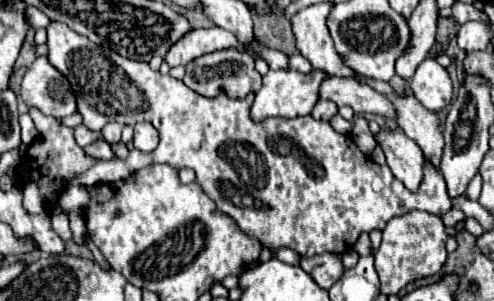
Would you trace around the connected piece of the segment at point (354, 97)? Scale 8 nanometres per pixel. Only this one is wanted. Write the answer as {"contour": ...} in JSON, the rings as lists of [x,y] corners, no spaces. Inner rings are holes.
{"contour":[[[327,75],[325,81],[321,81],[319,99],[329,99],[337,105],[349,105],[357,113],[375,113],[387,119],[397,117],[393,105],[383,95],[353,77]]]}

